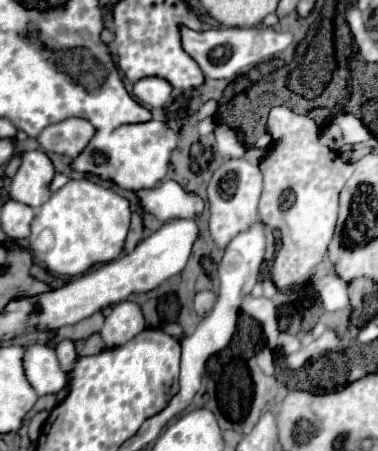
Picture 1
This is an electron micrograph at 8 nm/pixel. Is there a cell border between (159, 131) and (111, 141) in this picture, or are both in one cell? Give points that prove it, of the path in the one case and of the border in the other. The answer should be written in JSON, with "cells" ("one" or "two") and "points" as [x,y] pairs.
{"cells":"one","points":[[136,138]]}

